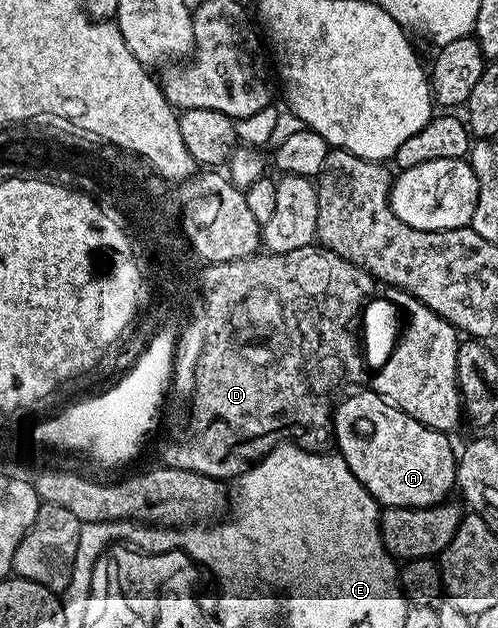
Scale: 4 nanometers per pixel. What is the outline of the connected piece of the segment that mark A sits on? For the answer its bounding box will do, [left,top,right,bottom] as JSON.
[332,389,457,508]

